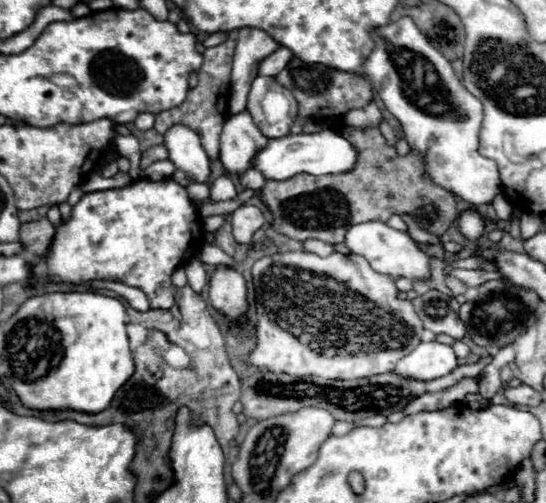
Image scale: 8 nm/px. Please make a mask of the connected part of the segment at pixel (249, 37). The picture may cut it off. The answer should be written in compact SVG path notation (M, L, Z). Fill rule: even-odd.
M253 27L239 29L239 39L237 39L235 57L233 57L231 95L229 95L229 103L227 103L229 115L245 111L249 85L257 77L257 67L277 47L279 47L279 43L261 29L253 29Z

